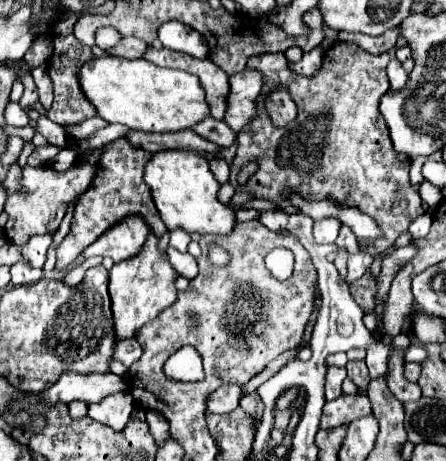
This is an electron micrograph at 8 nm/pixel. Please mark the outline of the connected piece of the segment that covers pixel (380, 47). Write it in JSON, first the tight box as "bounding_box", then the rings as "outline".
{"bounding_box":[321,27,401,55],"outline":[[[401,27],[389,29],[389,31],[385,31],[383,35],[377,35],[377,37],[361,35],[361,33],[339,33],[335,39],[323,39],[321,41],[321,47],[323,47],[323,51],[327,51],[333,43],[347,41],[347,43],[361,45],[371,55],[381,55],[381,53],[387,53],[387,51],[391,51],[395,47],[395,41],[397,41],[399,35],[401,35]]]}

